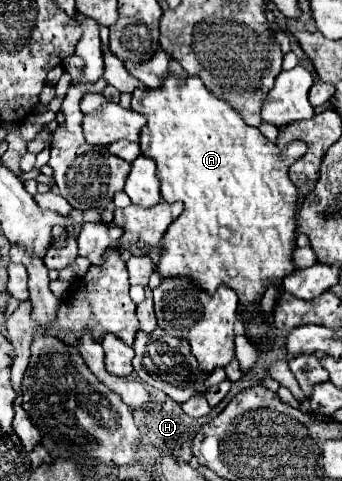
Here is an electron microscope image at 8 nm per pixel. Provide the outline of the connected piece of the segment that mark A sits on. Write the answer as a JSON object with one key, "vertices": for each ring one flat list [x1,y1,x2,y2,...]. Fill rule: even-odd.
{"vertices":[[168,76,158,90,134,90,132,110,146,116,146,132,140,134,140,150,158,164,160,194,166,202,184,202,184,212,170,224,162,240,162,258,158,262,160,278,190,278,196,286,214,294,218,286,234,288,238,294,238,312,246,326,246,338,260,350,268,350,276,342,272,322,262,320,256,302,262,300,268,286,276,286,276,300,282,296,284,276,296,270,292,254,296,248,296,210,298,190,288,178,288,168,306,154,304,142,292,142,286,150,268,142,256,128,246,126,242,116,224,100,218,100,196,76,184,84,176,76]]}

